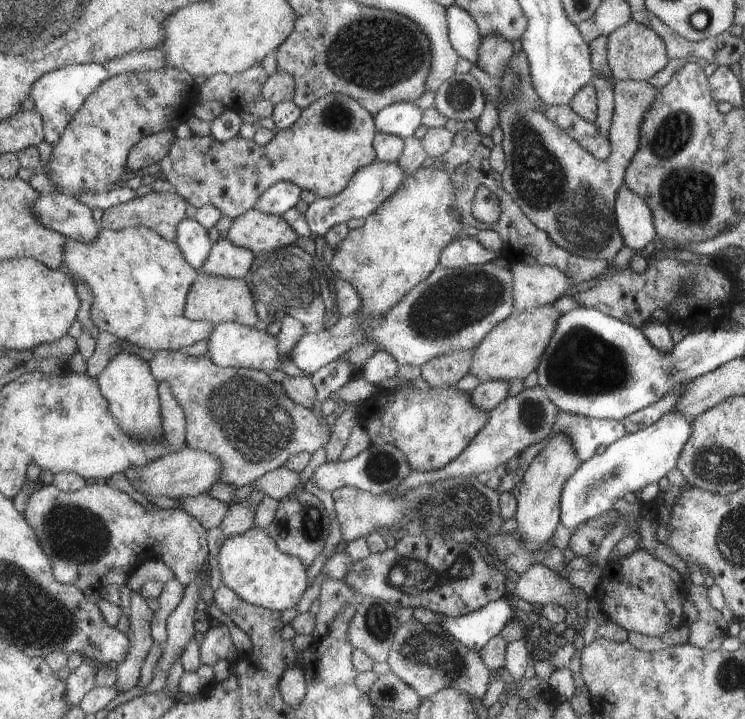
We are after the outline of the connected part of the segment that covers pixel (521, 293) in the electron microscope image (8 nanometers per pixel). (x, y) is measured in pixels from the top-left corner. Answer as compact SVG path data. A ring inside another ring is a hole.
M510 265L514 276L514 310L529 311L552 305L573 285L565 272L552 265Z

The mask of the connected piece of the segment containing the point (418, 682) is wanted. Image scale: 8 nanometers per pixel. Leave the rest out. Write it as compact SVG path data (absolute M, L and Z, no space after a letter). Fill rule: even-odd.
M413 618L398 627L387 663L391 671L417 690L422 699L452 687L482 700L491 674L479 652L466 648L438 623L421 623Z

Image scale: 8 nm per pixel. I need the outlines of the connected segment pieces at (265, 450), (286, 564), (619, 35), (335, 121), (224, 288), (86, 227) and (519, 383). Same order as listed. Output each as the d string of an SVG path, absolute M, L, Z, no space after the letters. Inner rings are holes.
M156 351L149 364L158 381L167 380L171 384L176 400L185 410L185 437L188 446L208 451L221 460L223 474L220 481L239 488L266 475L268 471L282 467L290 456L302 451L312 454L322 446L327 446L333 432L333 418L324 424L318 424L314 412L304 405L298 406L280 383L270 379L269 373L246 367L220 367L208 356L187 355L183 351Z
M256 526L244 534L226 539L220 547L217 557L222 583L251 605L282 612L288 608L295 607L303 597L304 592L306 592L306 588L310 585L308 583L308 574L306 573L307 566L304 564L304 560L290 553L282 552L276 541Z
M632 18L623 27L617 28L608 35L607 59L611 73L616 81L647 81L658 70L662 70L668 60L666 42L653 28L640 24Z
M332 93L306 107L298 120L288 128L279 130L268 144L259 145L254 139L240 136L226 142L210 139L210 136L192 134L183 139L175 138L168 154L159 162L164 179L170 182L174 192L184 196L190 206L200 208L204 205L216 206L224 216L236 218L250 211L258 197L269 186L280 181L297 184L301 189L312 191L319 197L331 197L342 192L354 178L355 172L374 162L377 154L374 138L378 134L374 116L352 97Z
M199 273L187 295L185 315L195 321L212 321L215 325L226 321L236 321L245 325L255 326L258 322L254 310L255 300L252 300L248 281L236 277L219 277Z
M41 195L41 198L33 207L33 211L36 212L37 219L45 227L54 229L66 238L71 238L84 244L91 243L99 236L99 232L102 230L100 224L94 221L92 210L88 206L80 203L72 195Z
M514 379L510 382L505 380L491 380L491 381L484 381L481 382L473 391L472 391L472 402L481 409L490 412L497 404L503 402L510 395L518 394L525 389L523 385L524 379Z

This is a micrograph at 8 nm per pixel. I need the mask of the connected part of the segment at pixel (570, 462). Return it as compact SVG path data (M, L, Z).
M551 434L544 448L540 450L529 464L528 469L518 483L520 489L517 496L518 520L516 531L527 542L529 549L537 549L552 540L556 526L560 524L560 494L568 479L582 466L570 439L566 435Z

